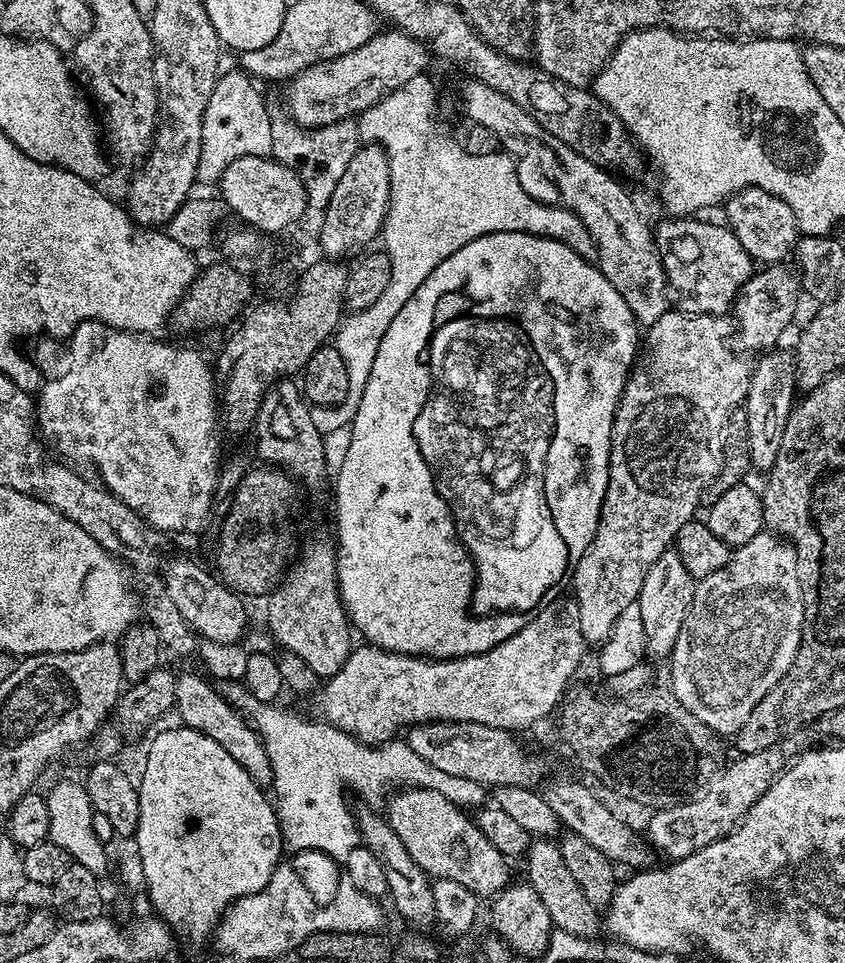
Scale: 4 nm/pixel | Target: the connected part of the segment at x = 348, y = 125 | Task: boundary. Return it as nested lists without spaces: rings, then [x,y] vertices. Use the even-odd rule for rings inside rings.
[[[287,115],[272,116],[270,126],[271,159],[296,172],[297,178],[306,190],[306,202],[316,214],[323,213],[333,197],[337,183],[345,173],[358,147],[358,128],[351,119],[339,120],[337,124],[321,128],[301,128]]]

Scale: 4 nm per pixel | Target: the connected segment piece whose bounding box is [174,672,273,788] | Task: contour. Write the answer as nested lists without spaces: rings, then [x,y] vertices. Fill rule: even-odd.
[[[179,673],[175,688],[175,711],[178,712],[185,727],[198,730],[206,737],[213,739],[261,787],[271,785],[273,770],[269,755],[256,730],[245,720],[202,678],[196,674]]]

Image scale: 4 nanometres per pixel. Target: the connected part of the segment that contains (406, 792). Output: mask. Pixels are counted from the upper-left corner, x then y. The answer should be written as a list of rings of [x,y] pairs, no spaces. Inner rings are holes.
[[[429,788],[403,789],[390,799],[388,812],[386,811],[387,822],[406,846],[412,860],[429,877],[459,882],[478,898],[495,897],[508,887],[512,877],[507,857],[493,846],[459,805]]]

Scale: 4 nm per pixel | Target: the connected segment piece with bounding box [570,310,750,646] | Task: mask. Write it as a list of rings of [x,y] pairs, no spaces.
[[[670,310],[658,318],[658,322],[647,325],[645,334],[642,336],[642,343],[639,345],[636,358],[632,362],[632,371],[628,374],[628,381],[624,384],[624,393],[620,395],[620,401],[616,407],[616,417],[612,423],[612,441],[610,442],[610,462],[608,463],[608,485],[606,494],[602,502],[600,511],[600,521],[598,530],[590,542],[588,549],[582,553],[575,561],[574,571],[570,576],[570,584],[576,587],[574,599],[578,606],[578,622],[582,630],[582,638],[585,645],[600,646],[607,641],[619,616],[624,613],[628,606],[636,604],[640,598],[642,582],[646,582],[646,574],[654,562],[663,552],[669,551],[673,547],[678,530],[686,526],[696,515],[696,508],[701,507],[700,495],[707,488],[713,476],[720,473],[720,463],[724,457],[724,423],[726,418],[735,408],[741,407],[745,403],[748,394],[748,377],[750,375],[750,364],[747,364],[740,356],[732,353],[732,348],[728,345],[728,339],[733,339],[734,324],[731,319],[724,316],[703,316],[702,314],[690,314],[679,310]]]

